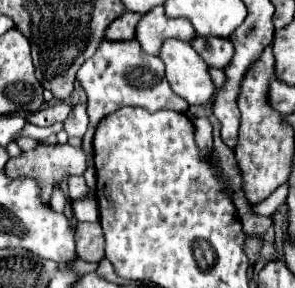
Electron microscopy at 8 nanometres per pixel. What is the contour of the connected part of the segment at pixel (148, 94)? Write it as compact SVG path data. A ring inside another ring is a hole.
M103 40L99 50L93 54L93 58L89 58L79 68L77 80L87 94L87 112L89 112L89 120L91 120L91 126L88 127L81 146L84 152L90 156L88 169L83 176L86 184L92 189L96 188L92 141L95 126L99 124L101 118L105 118L107 114L111 114L123 106L141 106L141 108L147 108L149 112L157 112L163 108L175 110L175 112L187 112L187 108L189 108L189 104L183 98L175 96L173 90L169 88L169 84L165 80L163 62L157 56L143 52L137 40L123 40L123 42Z

